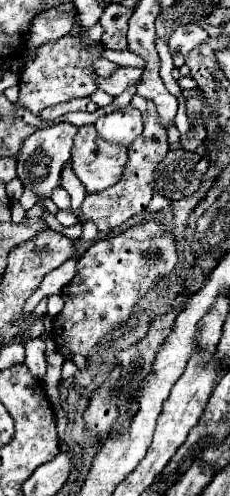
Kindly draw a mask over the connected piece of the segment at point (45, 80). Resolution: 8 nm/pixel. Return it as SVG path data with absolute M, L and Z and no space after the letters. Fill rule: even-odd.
M70 35L62 37L60 41L46 43L38 49L26 49L24 53L24 69L20 71L20 99L16 105L26 107L30 113L40 115L42 109L76 99L76 97L90 97L98 85L96 85L96 73L92 69L92 61L100 57L100 51L104 47L96 45L90 49L84 49L82 43Z

